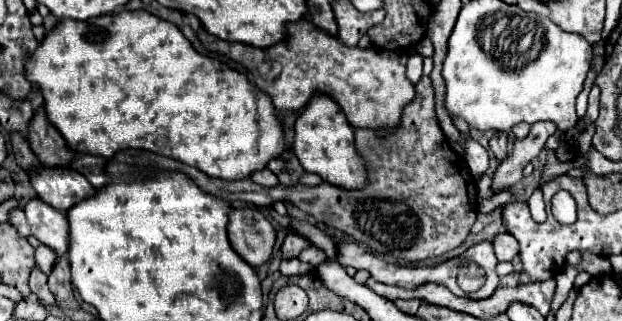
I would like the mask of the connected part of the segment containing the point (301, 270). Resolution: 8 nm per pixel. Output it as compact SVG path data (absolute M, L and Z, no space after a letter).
M290 258L290 260L282 260L282 264L280 264L280 272L284 274L284 276L292 276L292 274L310 274L310 272L314 272L316 268L312 266L312 264L304 264L304 262L300 262L298 258Z

